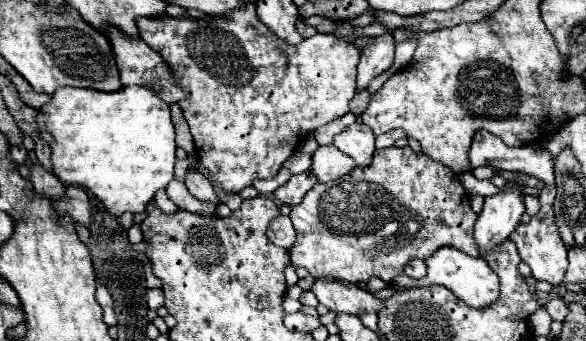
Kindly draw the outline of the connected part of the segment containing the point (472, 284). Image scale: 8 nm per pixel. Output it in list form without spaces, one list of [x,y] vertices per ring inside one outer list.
[[[442,246],[440,250],[436,250],[436,254],[432,254],[432,258],[426,258],[426,266],[428,266],[428,274],[424,278],[412,279],[406,274],[400,274],[392,280],[392,283],[400,287],[428,287],[442,284],[472,308],[486,308],[498,300],[498,292],[500,292],[498,276],[490,270],[484,258],[472,258],[456,248]]]

